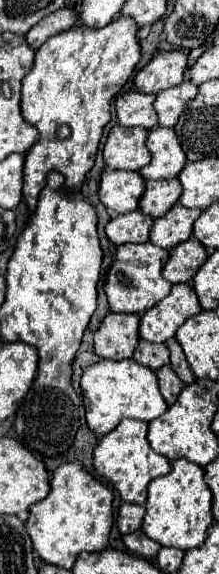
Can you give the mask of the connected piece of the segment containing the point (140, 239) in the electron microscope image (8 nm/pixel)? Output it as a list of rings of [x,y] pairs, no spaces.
[[[136,209],[136,211],[116,215],[114,219],[110,219],[110,223],[106,225],[106,235],[114,245],[146,243],[152,223],[154,219],[150,215]]]

